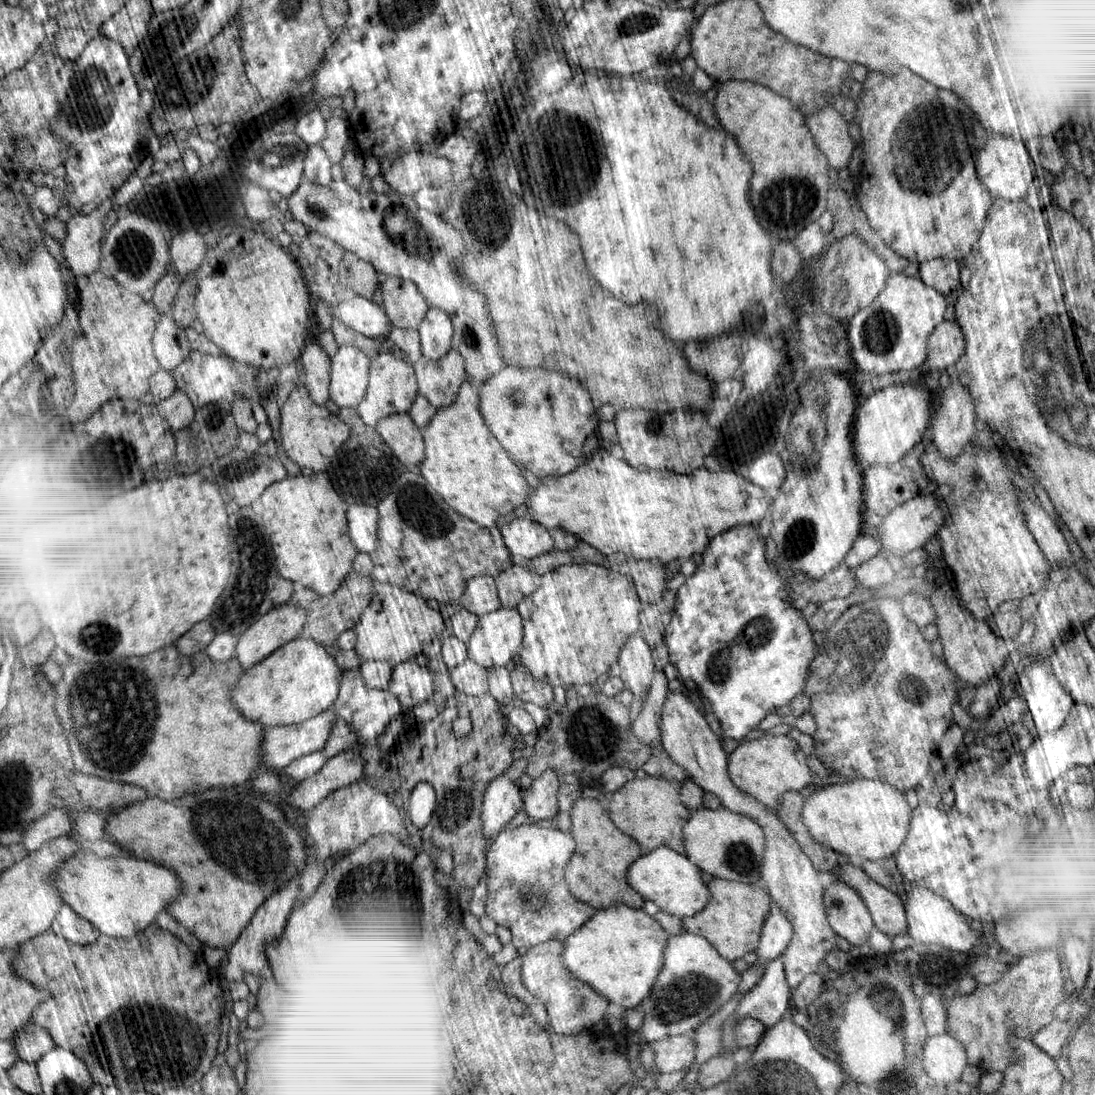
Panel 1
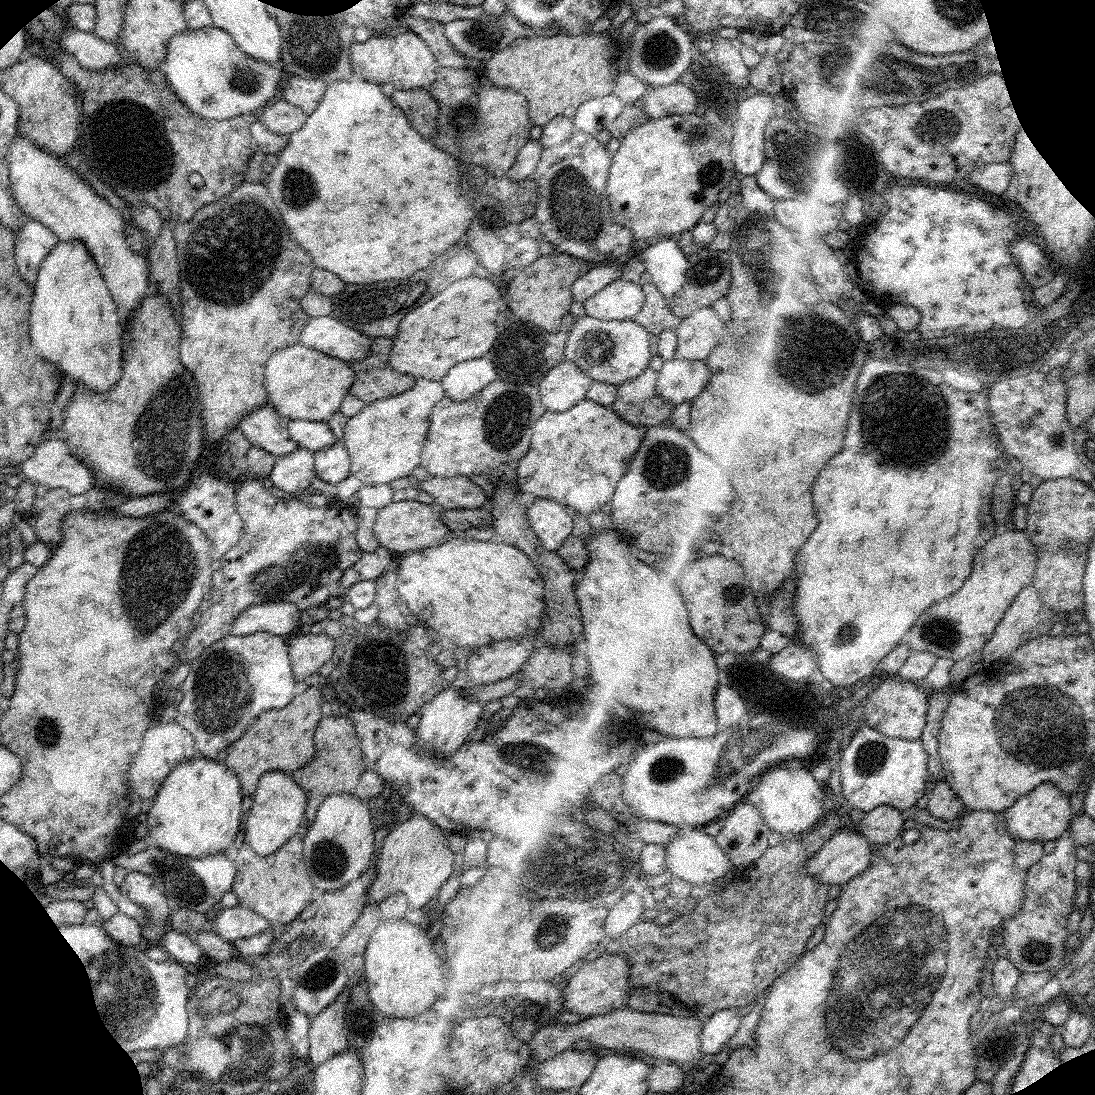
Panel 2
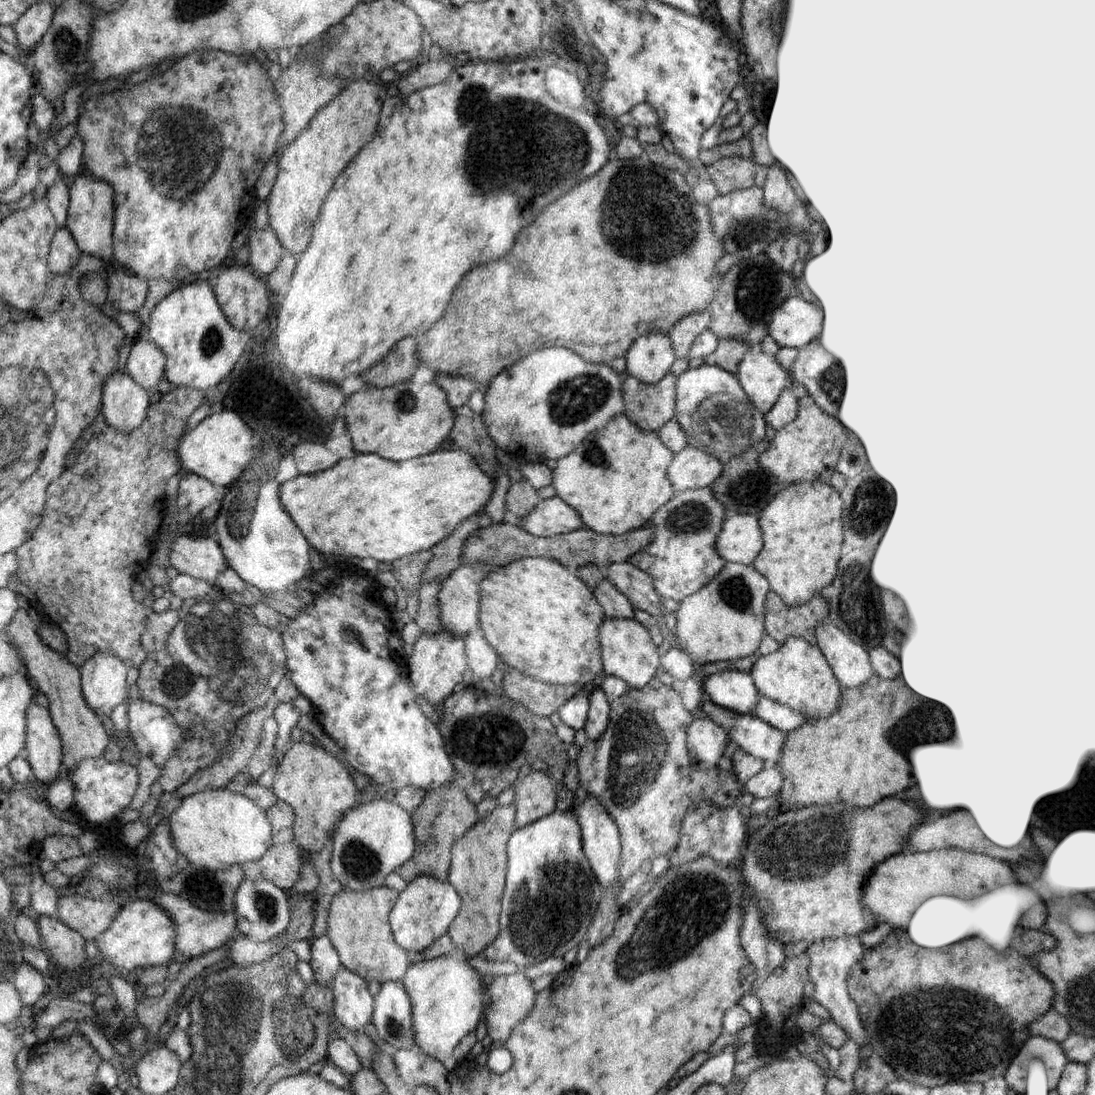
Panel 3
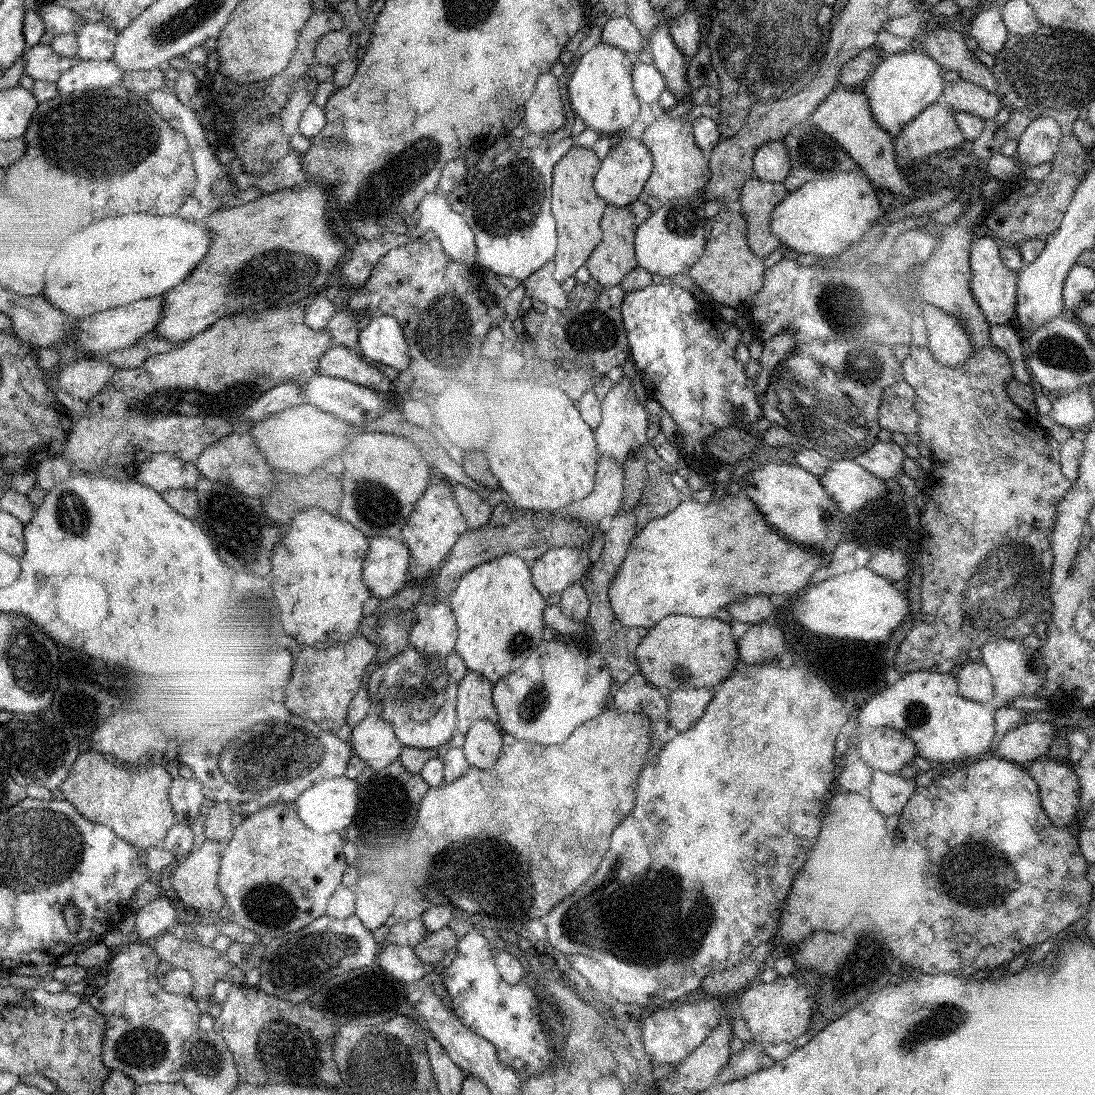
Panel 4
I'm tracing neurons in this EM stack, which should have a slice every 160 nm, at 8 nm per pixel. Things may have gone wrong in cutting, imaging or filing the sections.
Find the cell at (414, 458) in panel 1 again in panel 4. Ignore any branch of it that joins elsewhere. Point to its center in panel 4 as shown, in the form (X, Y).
(439, 632)

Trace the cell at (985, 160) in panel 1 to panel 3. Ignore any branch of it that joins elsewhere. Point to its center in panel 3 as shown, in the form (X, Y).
(90, 212)

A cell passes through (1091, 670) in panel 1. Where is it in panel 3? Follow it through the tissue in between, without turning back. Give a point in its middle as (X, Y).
(2, 701)

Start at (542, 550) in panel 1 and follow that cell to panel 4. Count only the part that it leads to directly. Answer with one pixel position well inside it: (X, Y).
(554, 572)

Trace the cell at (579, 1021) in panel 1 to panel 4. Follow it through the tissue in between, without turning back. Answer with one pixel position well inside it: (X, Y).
(545, 112)

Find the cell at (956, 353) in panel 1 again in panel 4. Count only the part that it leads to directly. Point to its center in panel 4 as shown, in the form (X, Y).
(974, 683)

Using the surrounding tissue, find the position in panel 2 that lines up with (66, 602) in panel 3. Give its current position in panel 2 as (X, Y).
(680, 980)

